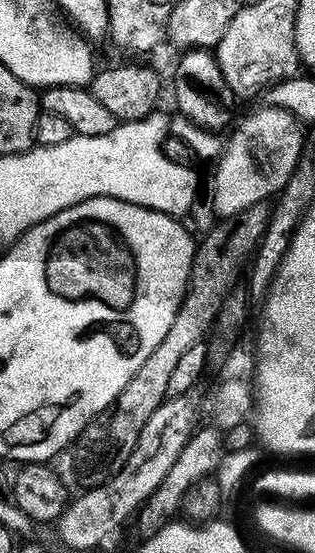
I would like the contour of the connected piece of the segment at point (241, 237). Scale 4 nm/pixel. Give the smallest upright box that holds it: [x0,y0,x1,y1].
[73,202,269,488]

